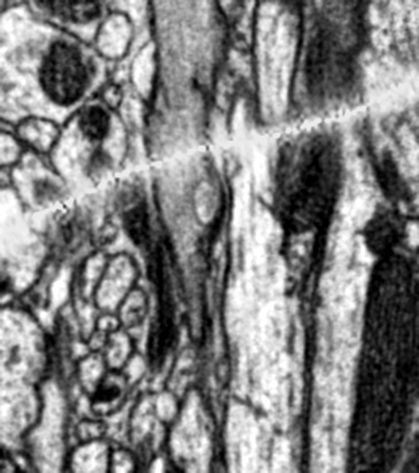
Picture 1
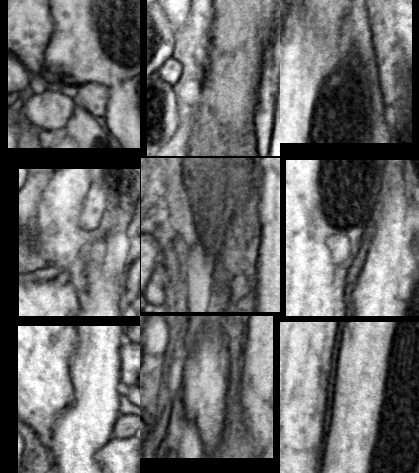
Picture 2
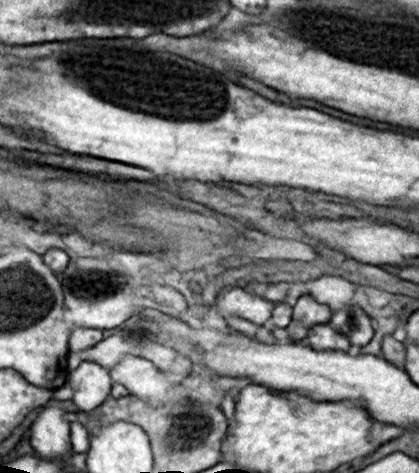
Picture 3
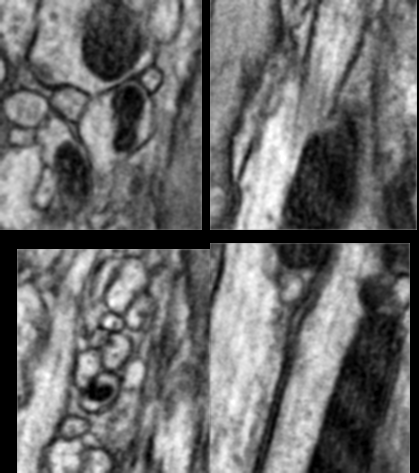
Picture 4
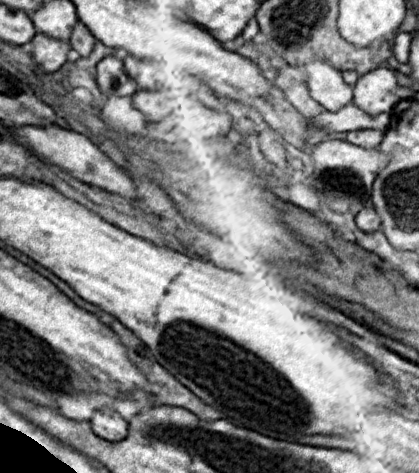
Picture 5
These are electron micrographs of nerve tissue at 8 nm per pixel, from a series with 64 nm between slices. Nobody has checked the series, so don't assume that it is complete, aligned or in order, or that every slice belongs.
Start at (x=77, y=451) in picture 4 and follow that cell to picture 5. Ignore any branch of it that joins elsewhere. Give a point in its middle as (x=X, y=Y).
(x=55, y=19)

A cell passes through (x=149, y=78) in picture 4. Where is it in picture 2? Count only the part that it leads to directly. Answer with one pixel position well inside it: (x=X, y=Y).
(x=172, y=70)

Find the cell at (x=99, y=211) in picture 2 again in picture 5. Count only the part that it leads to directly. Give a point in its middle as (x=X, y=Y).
(x=292, y=80)

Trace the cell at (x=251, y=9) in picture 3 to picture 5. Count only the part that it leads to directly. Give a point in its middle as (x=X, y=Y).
(x=109, y=425)

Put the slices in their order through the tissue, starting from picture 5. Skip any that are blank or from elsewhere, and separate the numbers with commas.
5, 3, 2, 4, 1

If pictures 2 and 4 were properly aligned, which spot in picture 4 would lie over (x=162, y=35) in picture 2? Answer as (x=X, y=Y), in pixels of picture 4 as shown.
(x=147, y=42)

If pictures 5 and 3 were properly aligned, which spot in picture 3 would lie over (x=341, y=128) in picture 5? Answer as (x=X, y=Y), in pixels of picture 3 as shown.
(x=110, y=340)

